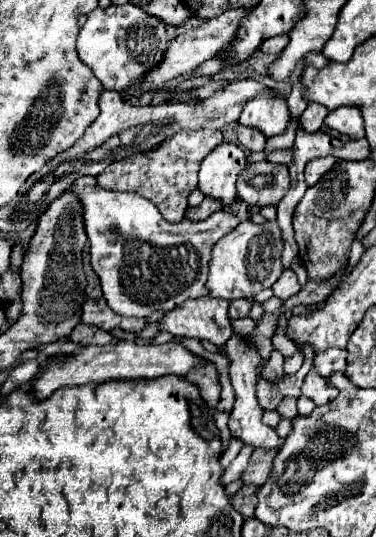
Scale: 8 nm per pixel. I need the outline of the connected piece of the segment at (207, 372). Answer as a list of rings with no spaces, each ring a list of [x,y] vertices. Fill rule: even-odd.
[[[207,361],[205,366],[191,370],[191,372],[187,374],[187,380],[197,385],[201,396],[203,396],[203,400],[205,400],[213,410],[217,410],[217,404],[219,404],[219,400],[221,400],[221,385],[215,365]]]

